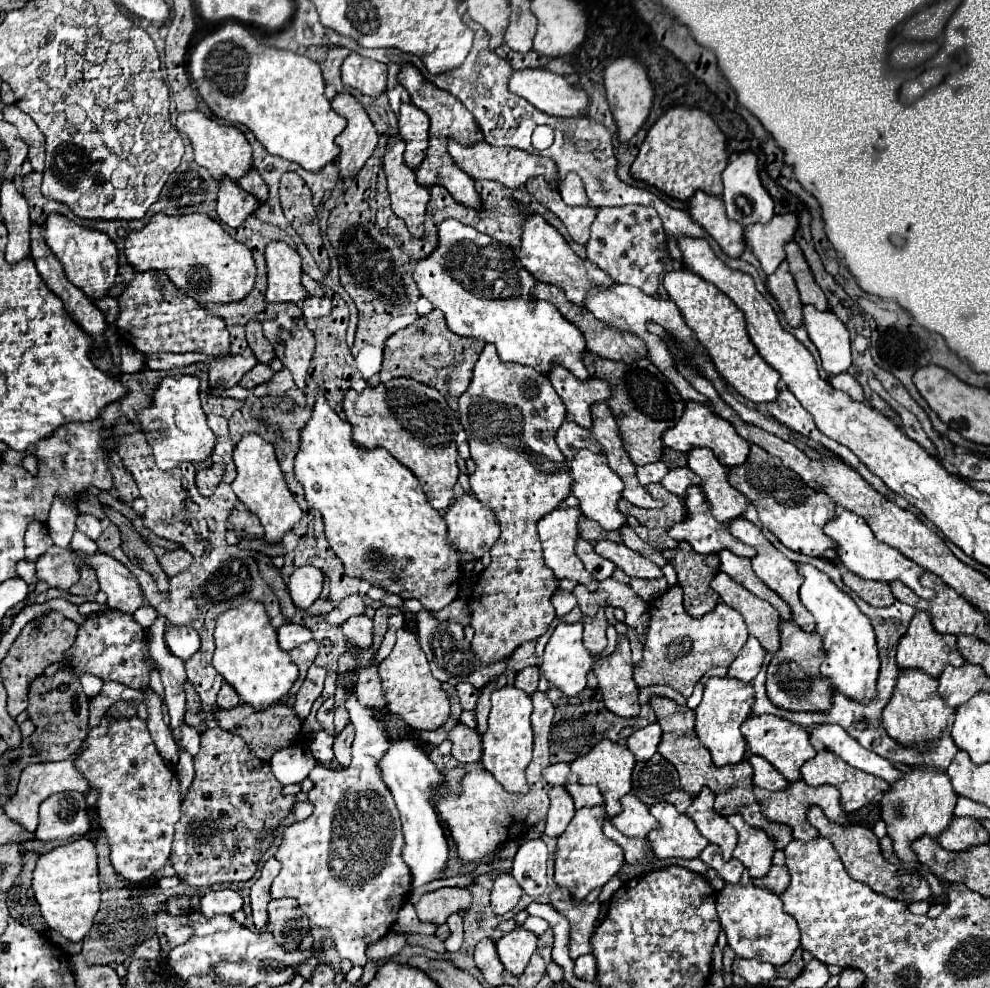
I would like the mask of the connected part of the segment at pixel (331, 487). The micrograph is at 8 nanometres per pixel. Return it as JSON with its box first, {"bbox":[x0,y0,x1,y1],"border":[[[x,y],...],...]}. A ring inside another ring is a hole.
{"bbox":[295,392,459,612],"border":[[[319,392],[309,426],[301,432],[301,450],[295,458],[295,476],[305,488],[311,508],[319,510],[325,524],[325,536],[345,566],[345,574],[363,578],[401,598],[417,598],[427,612],[439,612],[449,606],[459,592],[459,552],[447,538],[443,516],[429,504],[421,482],[409,468],[397,462],[387,450],[359,450],[351,440],[351,426],[337,416]]]}

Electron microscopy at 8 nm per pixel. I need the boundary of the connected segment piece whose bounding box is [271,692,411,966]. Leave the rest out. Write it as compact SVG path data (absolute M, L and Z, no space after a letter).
M355 692L349 694L345 706L355 729L353 762L347 770L341 772L317 764L309 774L309 778L315 782L315 788L309 792L309 800L313 802L315 812L307 820L295 822L285 830L283 842L275 854L275 858L281 862L281 872L273 880L271 898L295 898L311 926L325 928L333 936L341 958L349 958L355 966L365 966L368 961L365 956L367 946L375 942L375 938L383 938L389 932L397 920L397 912L401 910L403 900L407 902L411 874L401 858L403 834L399 812L387 784L381 780L379 768L381 758L391 746L387 728L379 722L371 708L359 704Z

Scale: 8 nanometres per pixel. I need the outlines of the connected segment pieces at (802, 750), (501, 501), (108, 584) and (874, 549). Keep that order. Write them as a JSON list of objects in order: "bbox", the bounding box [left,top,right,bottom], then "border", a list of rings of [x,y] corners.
[{"bbox":[741,714,817,782],"border":[[[769,714],[751,716],[741,726],[741,732],[749,744],[749,750],[753,754],[765,758],[767,762],[771,762],[789,782],[797,782],[801,778],[801,766],[817,754],[809,742],[809,734],[805,728],[801,728],[789,720],[777,718],[777,716],[769,716]]]},{"bbox":[459,344,573,664],"border":[[[487,344],[483,348],[473,370],[473,382],[469,384],[469,390],[459,398],[459,420],[469,438],[471,458],[477,464],[475,472],[469,476],[471,490],[481,502],[489,504],[495,510],[501,524],[501,536],[491,548],[493,560],[483,570],[469,602],[473,614],[471,626],[475,628],[475,638],[471,646],[483,664],[505,660],[523,642],[541,638],[555,618],[551,596],[559,588],[559,580],[543,562],[537,522],[551,510],[559,508],[559,504],[571,494],[573,476],[567,466],[567,458],[561,454],[555,442],[555,434],[565,418],[565,404],[561,402],[545,374],[529,366],[501,362],[493,344]]]},{"bbox":[77,552,145,614],"border":[[[99,552],[99,554],[87,556],[87,560],[81,560],[81,556],[77,556],[77,562],[81,562],[81,566],[93,566],[93,570],[97,572],[101,590],[109,598],[107,606],[111,610],[135,614],[135,610],[145,604],[143,590],[137,576],[133,576],[121,562],[117,562],[109,554]]]},{"bbox":[825,508,935,598],"border":[[[837,508],[835,512],[837,512],[835,518],[825,526],[825,534],[837,542],[837,558],[845,568],[849,568],[853,574],[867,578],[867,580],[879,580],[879,582],[887,582],[887,584],[891,584],[893,580],[899,580],[921,598],[935,596],[935,592],[931,588],[923,588],[919,584],[919,578],[923,574],[923,568],[919,564],[905,558],[899,550],[893,550],[891,546],[885,546],[883,542],[879,542],[861,516],[849,512],[845,508]]]}]

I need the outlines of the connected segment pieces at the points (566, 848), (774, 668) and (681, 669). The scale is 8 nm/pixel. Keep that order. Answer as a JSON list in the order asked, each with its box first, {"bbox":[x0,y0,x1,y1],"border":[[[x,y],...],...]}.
[{"bbox":[555,804,623,902],"border":[[[601,804],[579,808],[567,826],[567,830],[557,840],[555,850],[555,882],[557,886],[565,886],[571,890],[577,902],[585,900],[585,896],[593,888],[605,886],[623,866],[623,850],[603,834],[603,822],[607,814]]]},{"bbox":[767,622,833,712],"border":[[[781,622],[781,648],[767,668],[769,700],[791,712],[829,712],[833,702],[833,684],[821,676],[819,666],[825,660],[825,650],[817,634],[803,632],[795,622]]]},{"bbox":[635,586,749,698],"border":[[[673,586],[655,598],[649,604],[649,614],[651,624],[643,648],[643,664],[635,668],[635,682],[639,688],[665,684],[689,698],[701,676],[713,666],[729,666],[749,636],[743,616],[723,602],[713,610],[713,614],[703,618],[689,616],[681,604],[679,586]]]}]

